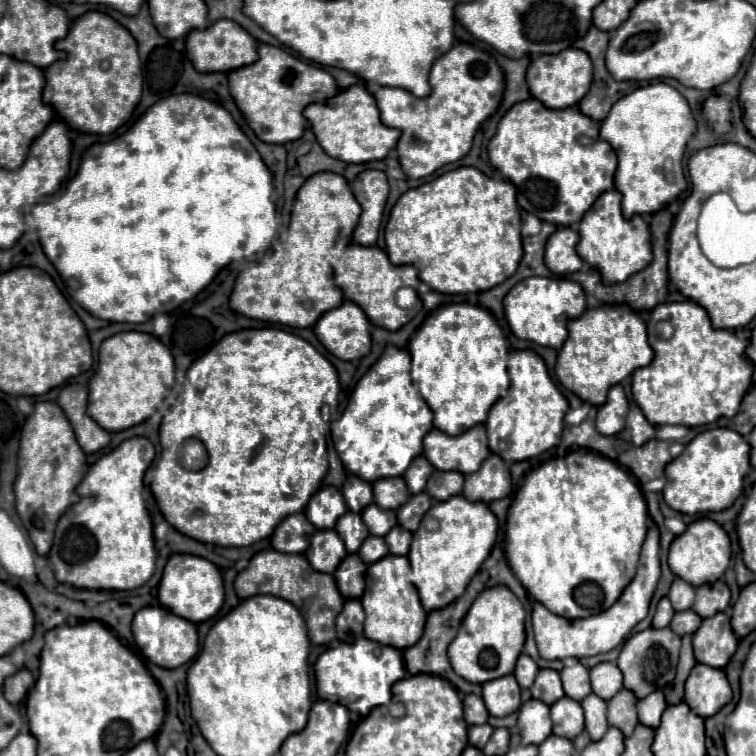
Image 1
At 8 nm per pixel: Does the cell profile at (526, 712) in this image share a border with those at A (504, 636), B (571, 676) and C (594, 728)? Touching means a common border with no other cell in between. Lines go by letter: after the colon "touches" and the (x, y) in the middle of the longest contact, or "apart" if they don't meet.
A: apart
B: apart
C: apart

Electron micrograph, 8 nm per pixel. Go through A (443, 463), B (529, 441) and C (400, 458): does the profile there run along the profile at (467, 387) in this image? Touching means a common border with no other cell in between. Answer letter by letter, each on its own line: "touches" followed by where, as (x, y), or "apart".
A: touches (459, 433)
B: touches (508, 386)
C: touches (418, 390)

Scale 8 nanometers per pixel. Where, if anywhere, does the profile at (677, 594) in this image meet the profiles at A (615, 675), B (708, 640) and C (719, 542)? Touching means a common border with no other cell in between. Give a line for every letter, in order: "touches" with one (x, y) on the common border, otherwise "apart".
A: apart
B: apart
C: touches (686, 581)

